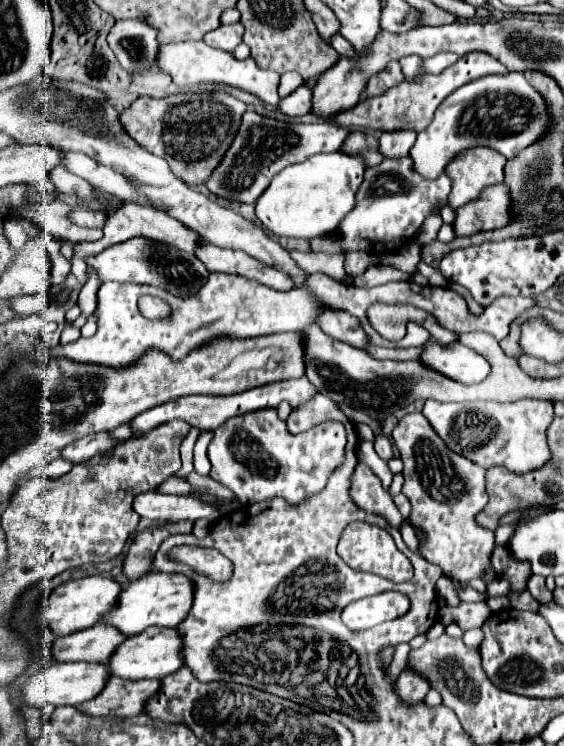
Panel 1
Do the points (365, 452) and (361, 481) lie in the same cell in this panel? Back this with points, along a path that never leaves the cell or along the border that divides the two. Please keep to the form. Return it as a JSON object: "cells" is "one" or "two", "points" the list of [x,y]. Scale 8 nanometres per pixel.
{"cells":"two","points":[[358,462],[368,465],[375,472],[375,475],[378,475],[381,478],[384,490],[389,492]]}

